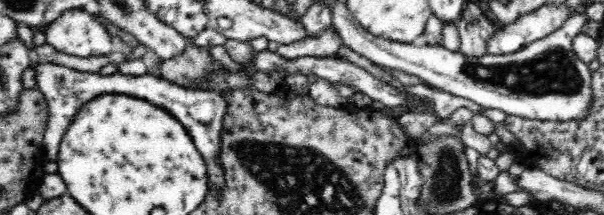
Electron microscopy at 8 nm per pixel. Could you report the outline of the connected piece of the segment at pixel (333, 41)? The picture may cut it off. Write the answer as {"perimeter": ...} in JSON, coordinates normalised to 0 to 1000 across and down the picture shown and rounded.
{"perimeter":[[[538,135],[528,158],[528,172],[505,181],[480,209],[462,205],[457,219],[457,247],[475,274],[500,260],[545,265],[556,260],[561,219],[568,219],[565,172]]]}

